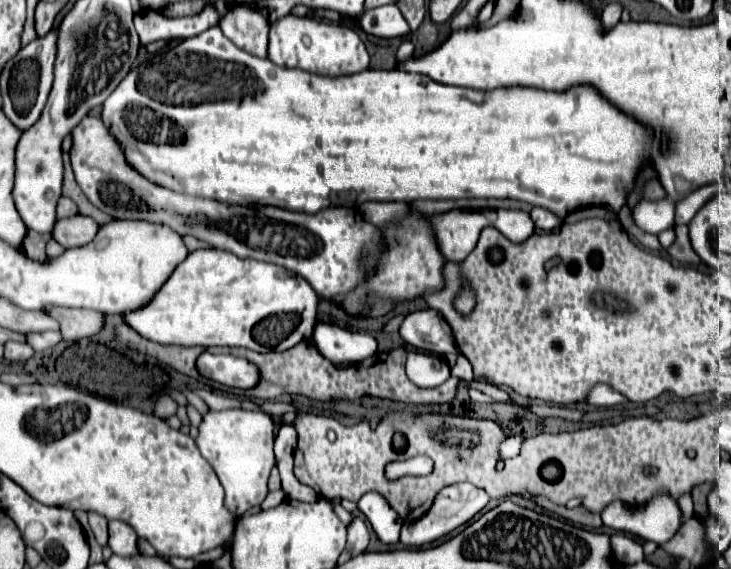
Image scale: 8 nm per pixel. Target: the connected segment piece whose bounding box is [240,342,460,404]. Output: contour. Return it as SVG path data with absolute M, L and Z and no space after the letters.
M300 342L286 352L268 352L268 354L256 354L252 350L240 348L240 356L256 364L260 370L258 384L250 390L244 390L244 394L262 400L272 400L286 392L286 394L302 394L312 400L340 400L340 398L356 400L362 398L364 394L370 394L408 404L434 404L434 402L442 404L454 398L456 386L460 382L458 378L448 378L444 384L436 388L416 388L416 384L412 384L404 372L404 362L406 362L404 348L386 352L386 362L382 358L378 360L372 356L360 364L350 364L350 366L336 366L324 360L324 356L320 356L318 348L312 342Z

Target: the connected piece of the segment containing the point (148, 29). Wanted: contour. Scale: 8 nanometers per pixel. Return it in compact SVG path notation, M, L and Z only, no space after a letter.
M152 10L138 12L134 26L144 46L156 40L184 40L202 32L202 12L184 18L164 18Z

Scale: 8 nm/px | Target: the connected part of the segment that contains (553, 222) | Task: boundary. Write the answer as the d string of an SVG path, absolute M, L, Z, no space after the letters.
M532 208L530 216L532 216L536 228L540 228L540 230L554 230L562 224L562 218L558 218L554 212L550 212L546 208Z

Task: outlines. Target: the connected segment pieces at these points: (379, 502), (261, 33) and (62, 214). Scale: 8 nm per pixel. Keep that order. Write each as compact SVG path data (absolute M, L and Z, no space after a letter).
M368 492L366 496L362 496L358 502L358 508L372 524L374 532L384 544L398 542L402 520L378 492Z
M234 6L220 22L220 30L228 40L258 58L266 58L268 26L270 22L248 6Z
M62 196L62 198L58 200L56 214L58 214L58 218L68 218L68 216L74 216L74 214L78 214L78 208L76 208L76 204L74 204L70 198Z

